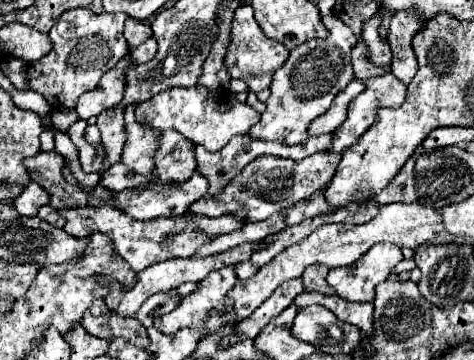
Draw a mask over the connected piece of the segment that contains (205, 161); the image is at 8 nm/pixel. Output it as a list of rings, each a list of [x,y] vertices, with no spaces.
[[[248,134],[234,136],[216,154],[210,154],[208,150],[194,146],[194,156],[198,164],[196,172],[210,182],[208,194],[216,194],[224,186],[228,186],[242,172],[242,168],[248,162],[252,162],[256,156],[264,156],[272,152],[278,152],[278,156],[284,156],[284,146],[280,144],[274,144],[274,146],[276,148],[272,148],[272,142],[264,144],[260,140],[252,140]]]

